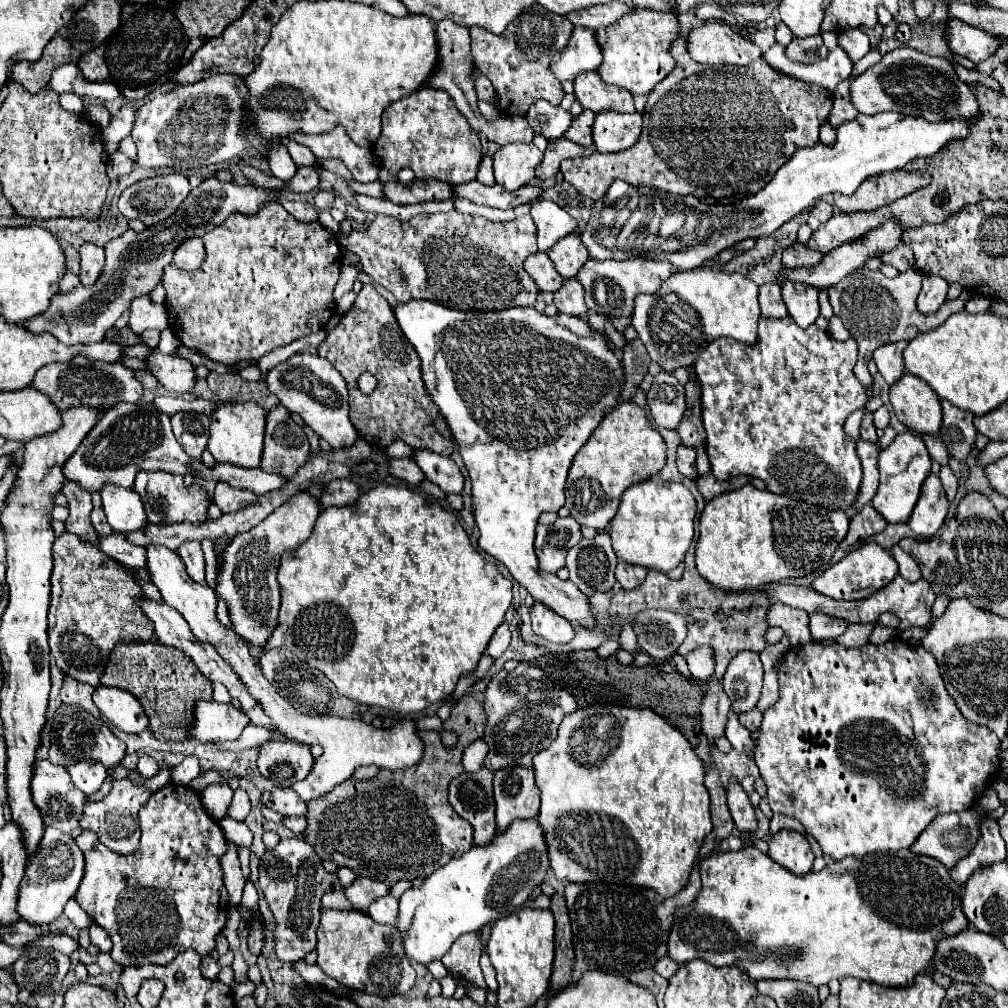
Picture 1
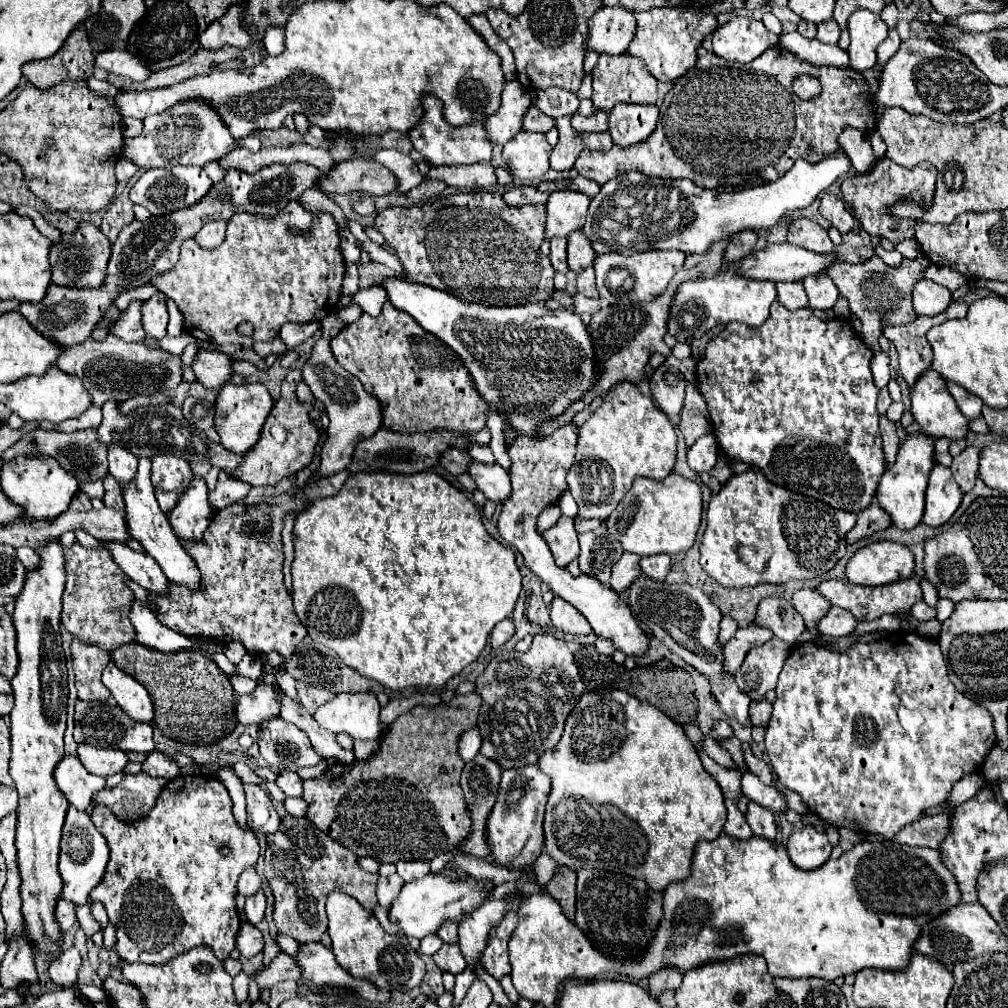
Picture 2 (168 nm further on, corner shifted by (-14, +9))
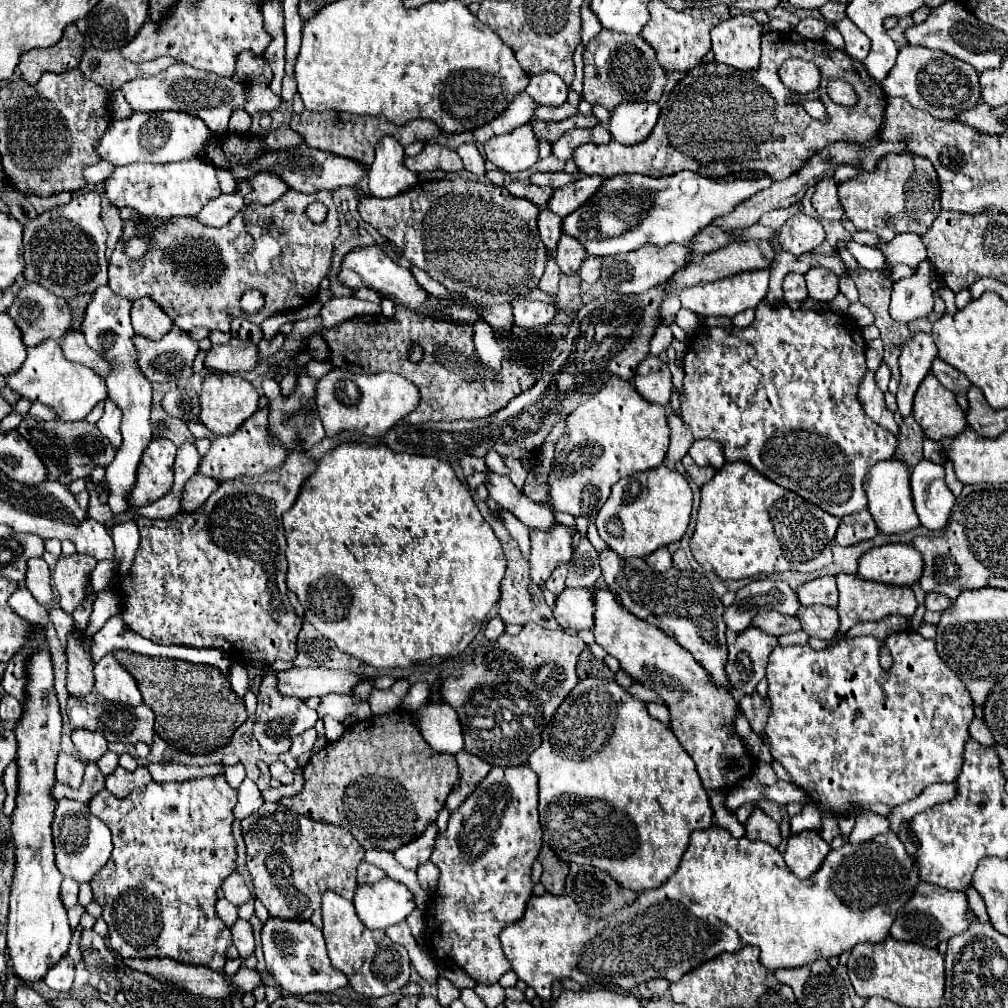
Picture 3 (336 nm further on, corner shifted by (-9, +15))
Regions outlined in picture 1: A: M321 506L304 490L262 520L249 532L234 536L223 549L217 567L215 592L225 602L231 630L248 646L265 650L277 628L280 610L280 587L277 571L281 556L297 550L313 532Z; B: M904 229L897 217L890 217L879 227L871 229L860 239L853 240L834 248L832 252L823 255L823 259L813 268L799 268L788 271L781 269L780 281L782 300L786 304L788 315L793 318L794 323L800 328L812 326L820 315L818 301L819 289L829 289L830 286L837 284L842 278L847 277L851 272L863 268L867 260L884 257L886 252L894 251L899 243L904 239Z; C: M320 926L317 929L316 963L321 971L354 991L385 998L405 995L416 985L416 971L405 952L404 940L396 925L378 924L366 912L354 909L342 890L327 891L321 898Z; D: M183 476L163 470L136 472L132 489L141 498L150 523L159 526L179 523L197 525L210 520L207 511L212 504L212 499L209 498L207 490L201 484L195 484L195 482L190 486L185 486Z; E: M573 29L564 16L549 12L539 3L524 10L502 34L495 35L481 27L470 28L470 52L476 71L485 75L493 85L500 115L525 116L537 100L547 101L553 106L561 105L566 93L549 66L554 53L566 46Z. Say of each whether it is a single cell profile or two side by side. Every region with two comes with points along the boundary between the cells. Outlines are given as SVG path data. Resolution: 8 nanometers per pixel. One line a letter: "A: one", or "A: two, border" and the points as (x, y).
A: one
B: two, border (781, 282), (784, 279), (791, 279), (814, 285), (818, 289)
C: two, border (321, 909), (327, 907), (354, 909)
D: one
E: one

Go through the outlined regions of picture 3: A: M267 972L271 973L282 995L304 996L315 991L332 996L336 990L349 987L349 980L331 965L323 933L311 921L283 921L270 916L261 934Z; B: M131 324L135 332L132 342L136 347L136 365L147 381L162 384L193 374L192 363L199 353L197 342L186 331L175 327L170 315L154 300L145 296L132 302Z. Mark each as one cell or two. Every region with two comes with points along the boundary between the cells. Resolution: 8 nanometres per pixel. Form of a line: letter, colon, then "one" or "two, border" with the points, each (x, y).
A: one
B: two, border (173, 326), (158, 339), (147, 338), (139, 333), (135, 334)

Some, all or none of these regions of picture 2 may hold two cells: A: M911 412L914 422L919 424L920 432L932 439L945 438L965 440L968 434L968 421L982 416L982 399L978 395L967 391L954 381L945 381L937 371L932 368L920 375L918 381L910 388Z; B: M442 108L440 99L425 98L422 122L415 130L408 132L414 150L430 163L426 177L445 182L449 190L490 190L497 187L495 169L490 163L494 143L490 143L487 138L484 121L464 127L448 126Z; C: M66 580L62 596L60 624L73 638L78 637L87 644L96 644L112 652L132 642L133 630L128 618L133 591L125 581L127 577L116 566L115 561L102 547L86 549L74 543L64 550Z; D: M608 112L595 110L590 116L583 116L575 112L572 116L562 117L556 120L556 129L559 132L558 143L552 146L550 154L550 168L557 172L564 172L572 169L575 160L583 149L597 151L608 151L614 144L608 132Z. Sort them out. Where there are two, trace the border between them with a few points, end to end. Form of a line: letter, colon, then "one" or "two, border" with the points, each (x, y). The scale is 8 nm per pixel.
A: two, border (946, 381), (946, 390), (968, 420)
B: two, border (489, 162), (459, 164), (430, 165)
C: one
D: two, border (572, 116), (569, 119), (570, 124), (578, 132), (607, 132)

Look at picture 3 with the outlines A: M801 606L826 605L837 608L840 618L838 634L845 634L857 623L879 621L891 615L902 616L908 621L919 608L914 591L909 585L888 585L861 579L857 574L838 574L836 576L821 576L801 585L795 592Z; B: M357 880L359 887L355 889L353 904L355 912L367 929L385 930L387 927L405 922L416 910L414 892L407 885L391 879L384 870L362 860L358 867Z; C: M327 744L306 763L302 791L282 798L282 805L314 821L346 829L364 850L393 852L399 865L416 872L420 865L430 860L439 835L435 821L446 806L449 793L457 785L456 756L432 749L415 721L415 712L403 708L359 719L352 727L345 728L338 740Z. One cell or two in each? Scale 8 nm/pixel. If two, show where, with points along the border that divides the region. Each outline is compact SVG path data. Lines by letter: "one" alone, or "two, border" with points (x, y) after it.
A: two, border (835, 576), (835, 585), (838, 591), (837, 607)
B: two, border (387, 876), (369, 884), (359, 885)
C: two, border (434, 822), (417, 837), (393, 852)

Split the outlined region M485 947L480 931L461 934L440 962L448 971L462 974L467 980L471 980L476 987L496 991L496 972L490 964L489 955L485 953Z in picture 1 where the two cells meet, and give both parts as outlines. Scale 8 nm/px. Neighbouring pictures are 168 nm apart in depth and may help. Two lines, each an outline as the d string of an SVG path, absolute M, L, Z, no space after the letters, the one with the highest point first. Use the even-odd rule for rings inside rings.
M480 931L461 934L449 948L445 956L441 957L441 963L451 972L462 974L471 980L476 987L488 991L480 968L480 957L485 952L486 943Z
M482 953L480 957L480 968L483 973L485 982L487 983L488 990L496 991L498 989L498 981L496 978L496 972L490 964L490 957L487 953Z

